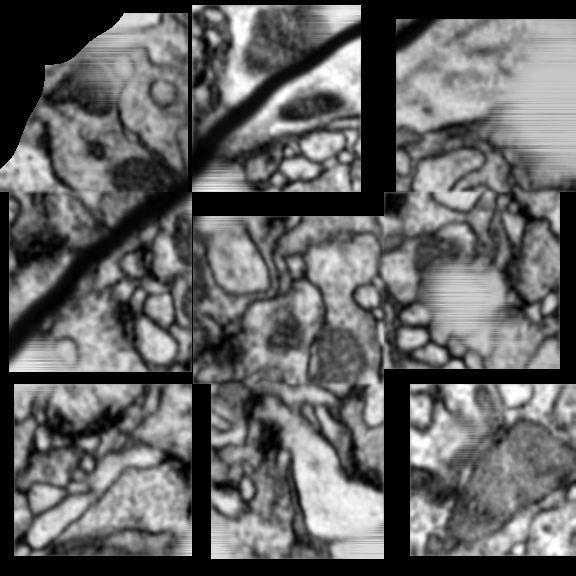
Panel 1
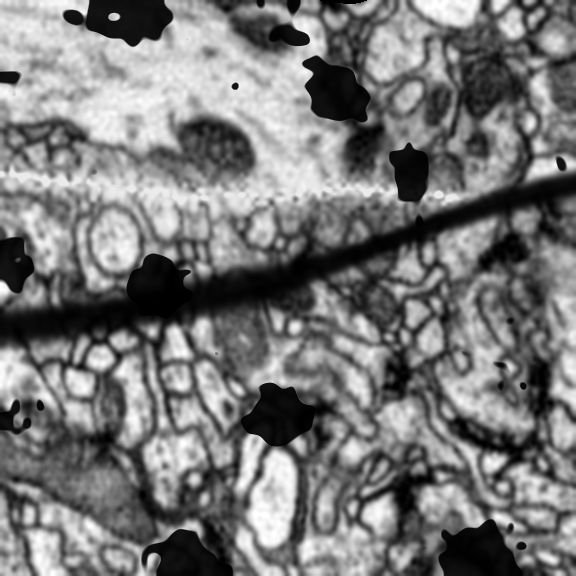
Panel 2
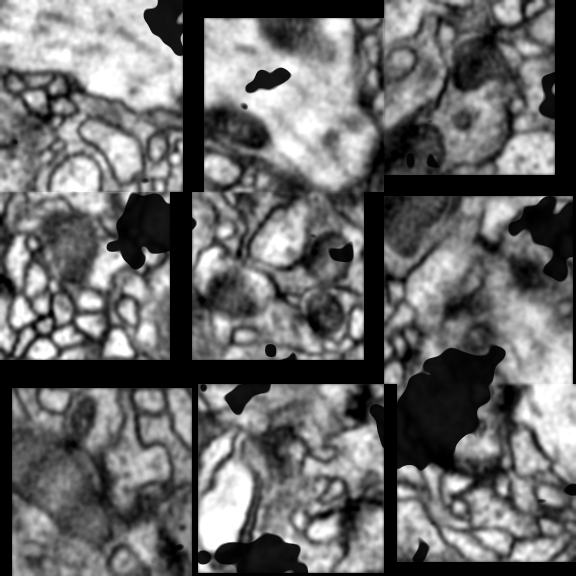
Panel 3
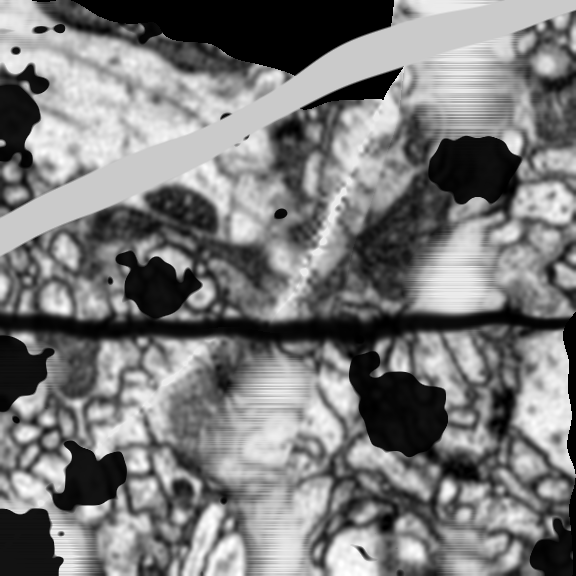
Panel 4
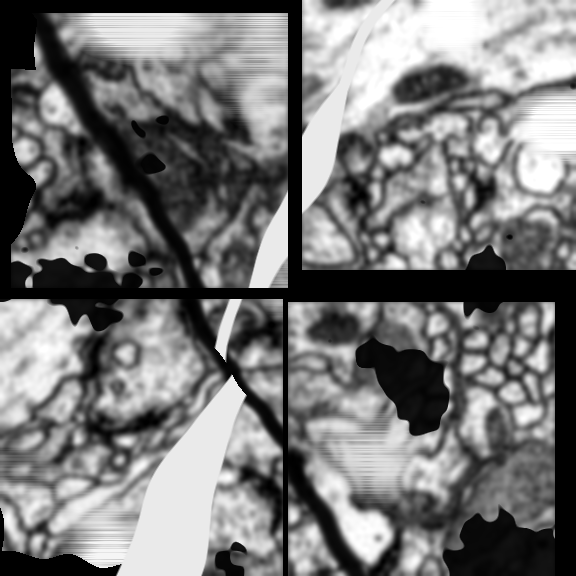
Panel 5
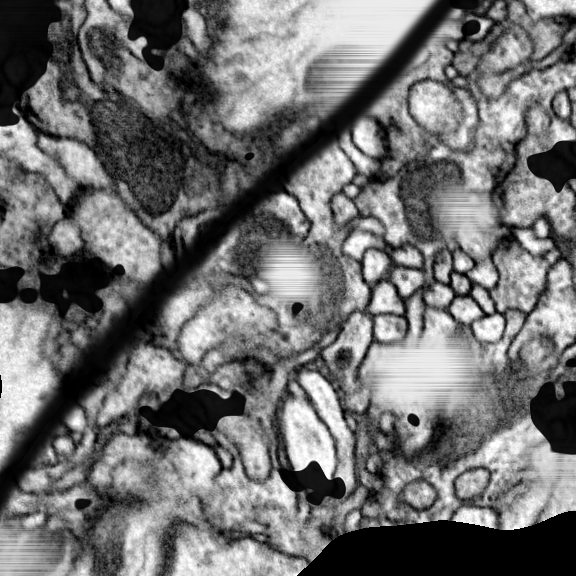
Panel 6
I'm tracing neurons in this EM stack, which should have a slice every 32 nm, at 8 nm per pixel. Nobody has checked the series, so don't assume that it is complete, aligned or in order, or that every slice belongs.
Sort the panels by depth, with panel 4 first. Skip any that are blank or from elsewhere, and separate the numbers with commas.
4, 6, 2, 3, 5, 1

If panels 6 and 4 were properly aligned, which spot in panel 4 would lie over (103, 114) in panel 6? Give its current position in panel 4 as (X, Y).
(434, 200)

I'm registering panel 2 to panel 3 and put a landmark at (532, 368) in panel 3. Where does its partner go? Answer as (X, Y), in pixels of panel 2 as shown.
(572, 318)

